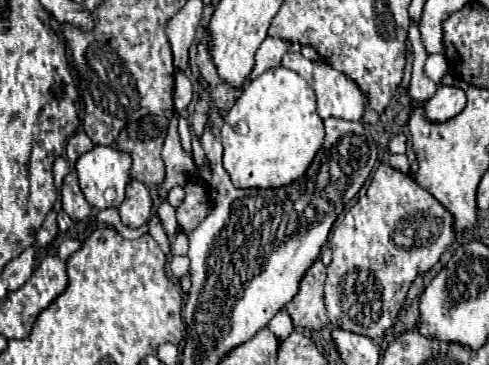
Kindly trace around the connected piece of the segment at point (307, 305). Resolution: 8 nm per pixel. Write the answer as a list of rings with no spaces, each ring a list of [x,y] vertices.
[[[314,260],[314,264],[306,270],[300,280],[300,290],[282,310],[290,314],[292,324],[308,330],[320,330],[328,324],[326,308],[324,308],[324,280],[326,266],[322,260]]]

